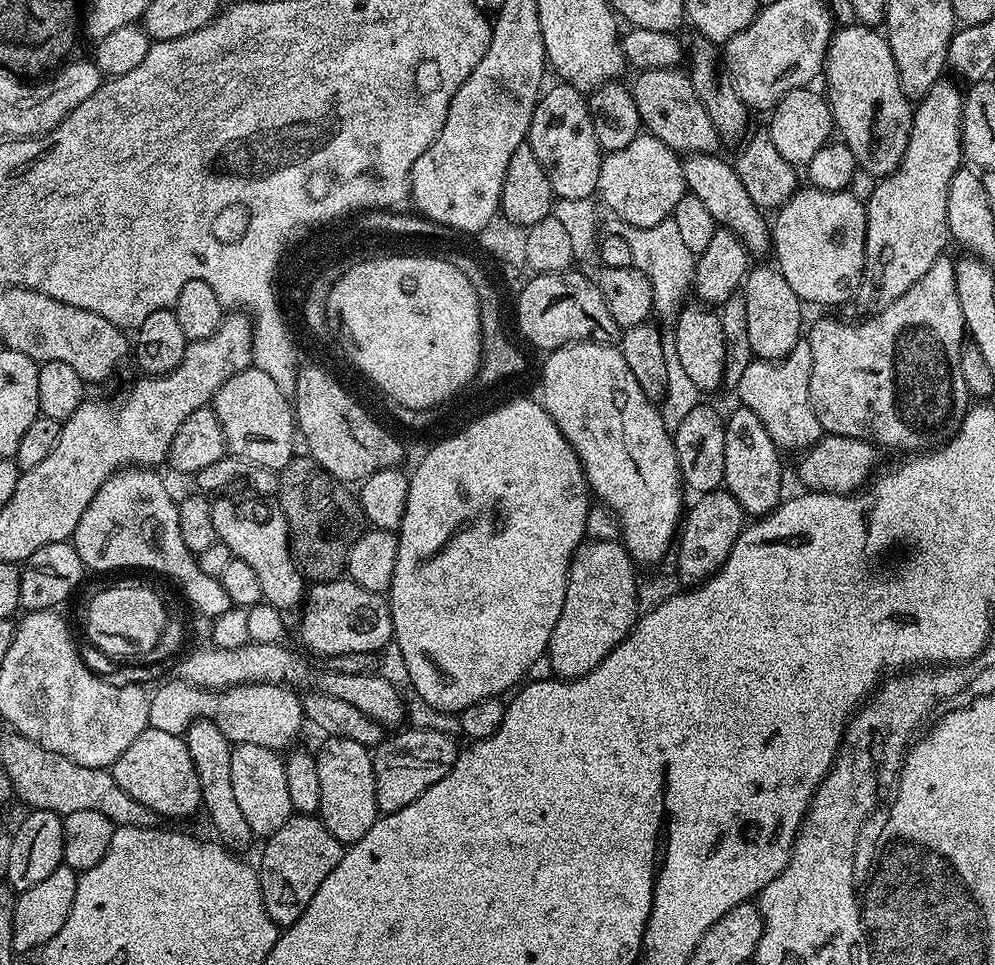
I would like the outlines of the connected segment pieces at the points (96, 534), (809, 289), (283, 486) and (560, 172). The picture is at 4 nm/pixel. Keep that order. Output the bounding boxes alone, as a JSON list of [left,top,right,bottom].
[[70,466,234,618],[770,186,866,305],[278,458,366,582],[526,82,602,197]]

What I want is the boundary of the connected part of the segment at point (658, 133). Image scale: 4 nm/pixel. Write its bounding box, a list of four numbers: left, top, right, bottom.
[631,68,718,154]

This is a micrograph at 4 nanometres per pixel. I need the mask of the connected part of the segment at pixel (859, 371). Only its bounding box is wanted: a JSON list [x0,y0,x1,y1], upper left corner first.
[806,254,970,454]

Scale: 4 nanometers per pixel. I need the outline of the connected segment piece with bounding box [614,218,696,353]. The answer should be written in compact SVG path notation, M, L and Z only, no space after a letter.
M671 218L650 226L649 229L640 229L623 223L617 223L614 228L615 235L626 238L626 246L630 246L632 267L642 270L652 287L652 310L660 327L662 350L666 353L676 347L676 323L680 311L686 306L684 295L689 295L694 284L696 274L696 256L684 245L678 231L678 225Z

